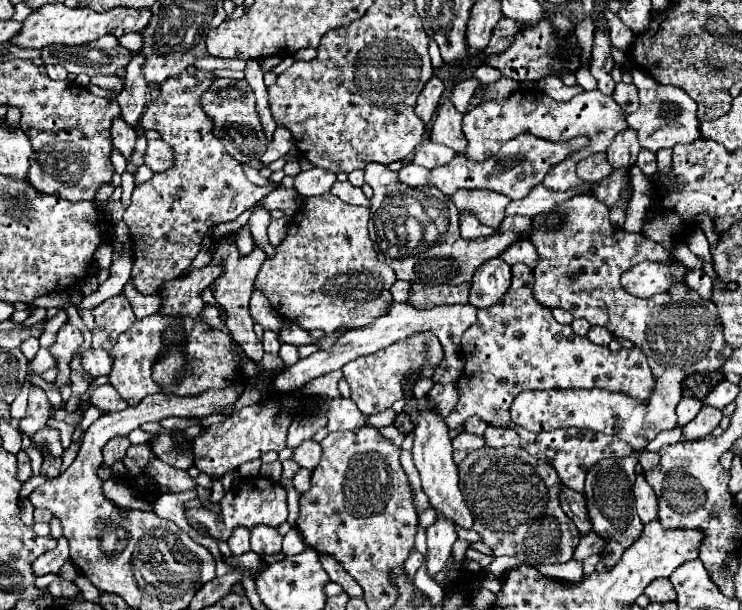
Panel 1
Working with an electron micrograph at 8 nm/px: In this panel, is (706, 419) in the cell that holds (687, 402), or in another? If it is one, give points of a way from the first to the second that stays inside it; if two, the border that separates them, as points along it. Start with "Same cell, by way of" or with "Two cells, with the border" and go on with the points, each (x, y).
Two cells, with the border (682, 428), (698, 415), (703, 406)

